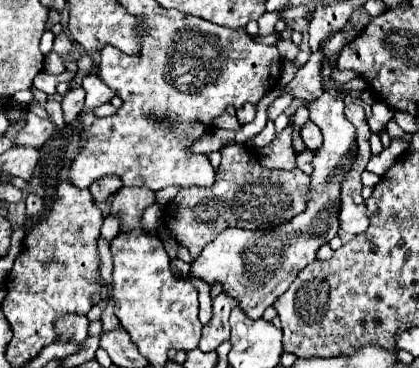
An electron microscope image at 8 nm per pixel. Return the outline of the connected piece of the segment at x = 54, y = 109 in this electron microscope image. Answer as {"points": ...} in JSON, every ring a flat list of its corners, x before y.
{"points":[[46,99,46,101,32,101,32,105,38,105,38,107,44,107,48,111,48,117,58,125,58,127,64,127,64,119,62,119,62,109,60,109,60,103,58,101,52,101,52,99]]}

